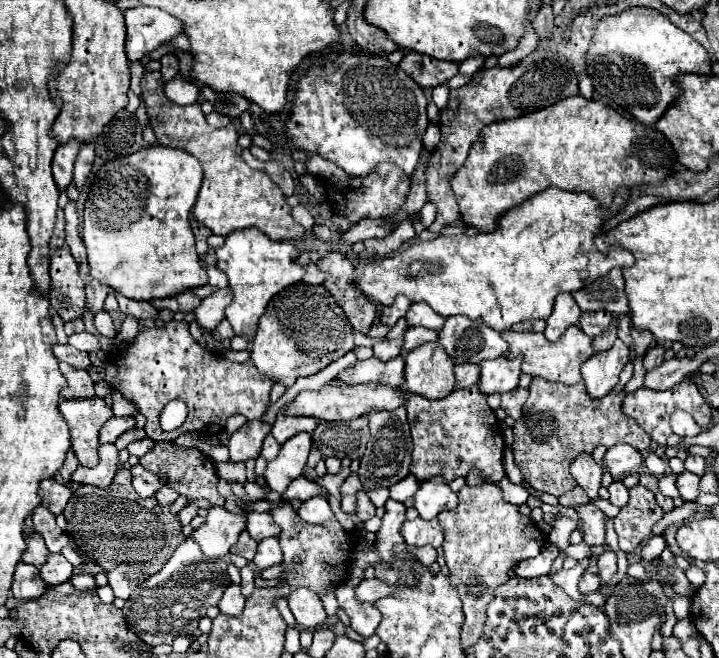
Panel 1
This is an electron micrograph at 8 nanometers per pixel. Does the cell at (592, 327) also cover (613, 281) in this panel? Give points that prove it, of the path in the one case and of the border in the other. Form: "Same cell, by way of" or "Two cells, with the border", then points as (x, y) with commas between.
Two cells, with the border (582, 312), (593, 312), (603, 310), (606, 312), (611, 312), (612, 314), (614, 314), (614, 316)

